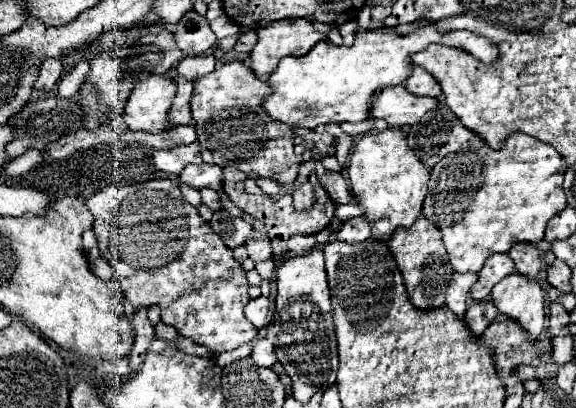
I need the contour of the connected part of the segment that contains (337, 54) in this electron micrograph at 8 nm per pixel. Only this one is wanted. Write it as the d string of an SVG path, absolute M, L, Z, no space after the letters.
M432 24L416 26L408 34L360 30L350 48L320 42L306 56L282 58L276 72L272 72L268 78L274 94L266 98L264 110L274 120L294 128L304 126L310 130L318 124L330 122L362 122L370 118L370 108L376 92L390 84L404 84L412 74L410 56L428 48L430 44L460 48L484 64L498 60L498 46L492 40L468 30L438 32Z

